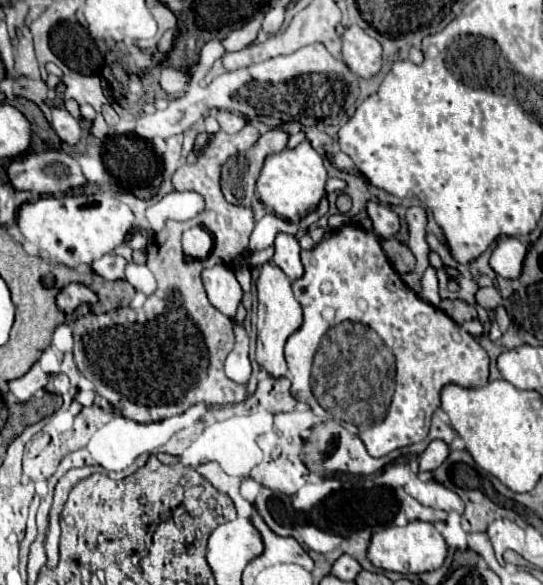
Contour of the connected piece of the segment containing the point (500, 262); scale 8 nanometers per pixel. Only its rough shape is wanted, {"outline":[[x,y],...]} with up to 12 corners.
{"outline":[[505,237],[495,245],[489,265],[505,279],[521,275],[527,247]]}

